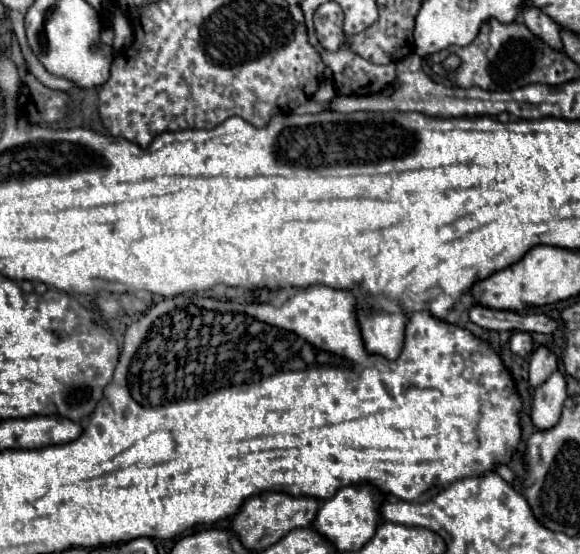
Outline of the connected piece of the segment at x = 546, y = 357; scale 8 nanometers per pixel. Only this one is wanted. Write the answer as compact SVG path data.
M541 346L539 350L533 352L531 364L529 364L529 384L533 388L541 386L555 370L557 370L557 356L545 346Z

